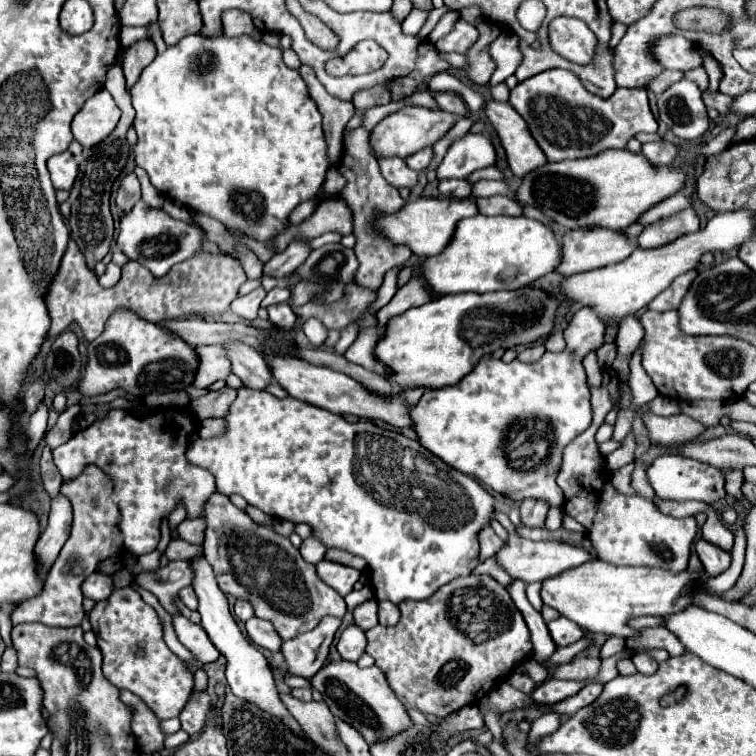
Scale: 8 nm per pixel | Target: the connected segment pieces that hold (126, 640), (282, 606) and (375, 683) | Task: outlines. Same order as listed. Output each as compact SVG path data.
M115 588L113 594L97 602L89 614L97 646L103 654L103 674L119 690L137 694L161 720L175 718L187 704L193 690L193 676L163 642L163 630L157 612L143 602L133 588Z
M213 492L201 518L205 520L203 552L215 570L219 588L225 594L251 602L255 616L269 620L281 640L313 630L323 616L345 616L343 596L317 576L315 566L303 560L299 550L289 544L289 538L279 536L269 526L255 524L245 510L231 504L229 496Z
M331 662L311 678L311 684L321 692L333 716L359 730L367 744L389 740L391 736L397 736L399 732L413 726L407 708L399 702L399 698L387 684L385 674L377 666L363 670L353 662Z

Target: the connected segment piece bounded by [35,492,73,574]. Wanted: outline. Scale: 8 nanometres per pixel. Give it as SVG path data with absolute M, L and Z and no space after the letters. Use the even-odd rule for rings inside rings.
M61 492L51 500L51 512L49 512L49 524L45 528L45 532L41 534L35 554L39 556L41 562L41 570L47 574L51 564L55 562L59 550L63 548L63 544L67 542L69 534L71 534L71 524L73 524L73 510L71 510L71 502L67 500L67 496L63 496Z

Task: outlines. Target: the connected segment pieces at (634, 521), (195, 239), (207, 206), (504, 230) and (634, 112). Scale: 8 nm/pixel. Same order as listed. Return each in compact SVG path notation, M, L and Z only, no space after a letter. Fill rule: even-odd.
M589 386L589 390L595 414L593 422L563 450L563 462L557 474L557 484L565 492L565 512L579 524L583 524L599 560L603 562L611 562L615 566L663 566L675 572L685 570L689 548L697 534L695 518L665 516L653 502L643 500L641 496L621 494L611 484L611 480L605 478L605 474L601 472L603 458L595 442L595 432L605 422L605 416L611 410L611 396L603 386Z
M139 200L135 208L121 218L117 248L129 260L135 260L145 268L151 268L151 272L159 278L159 276L165 276L175 264L197 254L201 250L203 240L205 240L205 230L201 230L197 224L175 220L161 208L147 208L147 204Z
M191 34L183 38L179 44L169 46L163 54L159 54L143 72L139 82L131 88L131 98L133 98L133 108L137 112L135 116L135 130L139 136L137 146L133 148L135 154L135 164L147 170L151 184L165 196L171 196L179 200L181 204L201 210L203 214L209 214L217 220L221 220L227 228L243 230L249 234L249 238L263 242L271 246L273 238L279 236L285 228L289 228L289 214L299 206L301 202L317 196L321 192L321 186L325 182L325 174L329 168L327 162L327 142L321 130L321 114L315 108L315 102L309 96L309 90L299 76L297 70L291 70L285 66L281 60L281 50L267 46L265 42L255 42L251 36L239 36L239 38L203 38L199 34Z
M477 214L457 224L451 246L439 256L427 258L421 268L421 276L435 294L517 290L553 272L561 258L561 242L543 222L527 216L489 218Z
M547 70L519 82L511 90L511 106L525 118L533 138L549 162L593 156L609 148L625 148L637 132L657 132L645 88L617 88L611 98L599 98L583 88L569 70Z

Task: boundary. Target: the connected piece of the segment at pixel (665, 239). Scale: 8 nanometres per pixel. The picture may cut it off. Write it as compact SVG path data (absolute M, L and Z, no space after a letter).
M687 208L683 212L677 212L669 218L663 218L651 226L647 226L641 236L637 238L641 248L659 248L673 240L677 240L683 234L691 234L699 230L699 218L693 208Z

